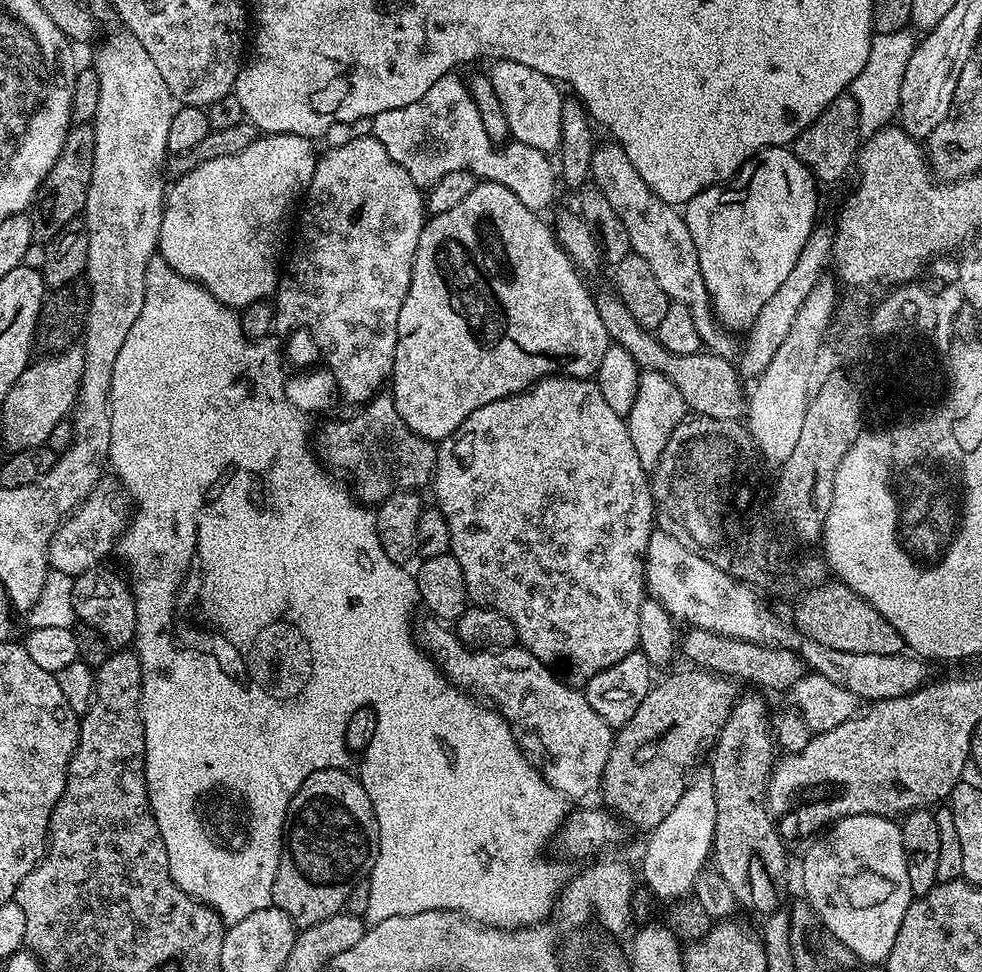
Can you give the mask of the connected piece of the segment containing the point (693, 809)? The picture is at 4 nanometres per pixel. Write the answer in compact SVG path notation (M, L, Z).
M711 771L699 772L685 783L678 806L674 806L674 810L670 810L670 814L666 814L666 818L662 818L662 822L651 829L649 836L652 837L644 848L642 884L660 900L683 901L687 897L684 895L692 892L698 874L704 871L712 855L714 822L718 814L714 806L714 782Z

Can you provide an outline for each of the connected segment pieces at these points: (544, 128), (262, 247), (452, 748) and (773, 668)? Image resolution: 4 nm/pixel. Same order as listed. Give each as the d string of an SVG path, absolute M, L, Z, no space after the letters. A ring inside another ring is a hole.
M496 60L487 76L494 86L494 94L498 94L498 102L502 102L502 111L506 113L508 135L517 144L525 144L545 154L559 153L562 142L562 102L565 97L559 92L557 81L546 74L538 74L538 70L530 70L530 66L522 66L522 62L513 60Z
M275 134L261 135L246 150L238 154L230 154L230 158L214 158L214 162L202 162L194 170L190 170L186 175L179 177L176 184L167 189L164 201L164 213L162 214L162 230L160 231L160 243L158 245L159 259L165 260L179 276L186 280L193 280L195 284L201 284L208 293L218 302L222 302L226 307L233 310L243 310L249 308L254 302L268 300L275 293L278 283L278 273L282 268L280 255L284 252L284 239L288 236L288 215L292 212L292 207L297 207L298 201L307 193L310 182L314 178L316 161L318 159L318 148L315 148L313 141L307 136L295 136L294 134Z
M428 659L428 668L435 668L432 671L432 680L428 680L428 672L424 672L424 680L412 680L412 684L400 684L400 688L396 688L396 684L384 684L384 688L376 688L376 692L388 692L388 700L384 700L384 696L376 696L376 700L364 700L364 708L371 708L376 714L376 729L370 746L362 753L362 759L364 759L362 783L368 792L376 815L380 839L378 858L372 867L371 876L366 881L370 890L367 919L375 922L394 918L398 914L446 910L447 912L460 912L469 920L477 920L479 924L486 924L490 928L530 928L545 923L551 912L553 915L560 898L560 891L570 879L570 872L567 872L562 865L551 864L544 857L544 847L551 840L553 843L561 824L569 815L569 801L562 793L554 790L544 781L540 771L521 750L511 726L495 708L481 702L475 695L467 696L464 693L467 691L453 686L448 677L441 673L435 660Z
M695 626L687 630L689 632L685 636L683 633L682 636L684 656L689 660L687 662L689 665L703 671L735 678L737 681L750 680L754 683L751 685L759 686L761 689L769 688L772 692L780 692L783 688L784 691L791 689L792 685L799 682L806 674L806 665L800 653L792 652L789 648L763 648L760 644L720 636L717 632ZM756 684L761 684L761 686Z

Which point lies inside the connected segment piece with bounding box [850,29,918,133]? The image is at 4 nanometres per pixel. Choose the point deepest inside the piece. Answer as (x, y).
(877, 91)

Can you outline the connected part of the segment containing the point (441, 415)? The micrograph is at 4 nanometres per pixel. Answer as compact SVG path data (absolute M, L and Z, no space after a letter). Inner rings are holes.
M478 182L474 190L470 190L458 206L454 206L454 210L446 210L446 214L438 214L425 223L418 238L418 250L414 254L410 290L406 294L406 302L402 302L402 310L398 310L398 342L390 377L390 395L402 422L406 422L410 431L424 440L445 440L454 434L454 430L458 430L458 426L462 426L462 422L466 422L466 418L470 418L470 414L474 414L474 410L482 410L482 406L490 406L490 402L525 392L546 376L559 374L592 378L598 372L610 345L606 326L602 326L602 318L598 318L595 299L591 295L588 297L588 288L580 281L581 273L557 242L555 231L549 225L547 228L540 218L537 213L522 206L520 199L505 184Z

